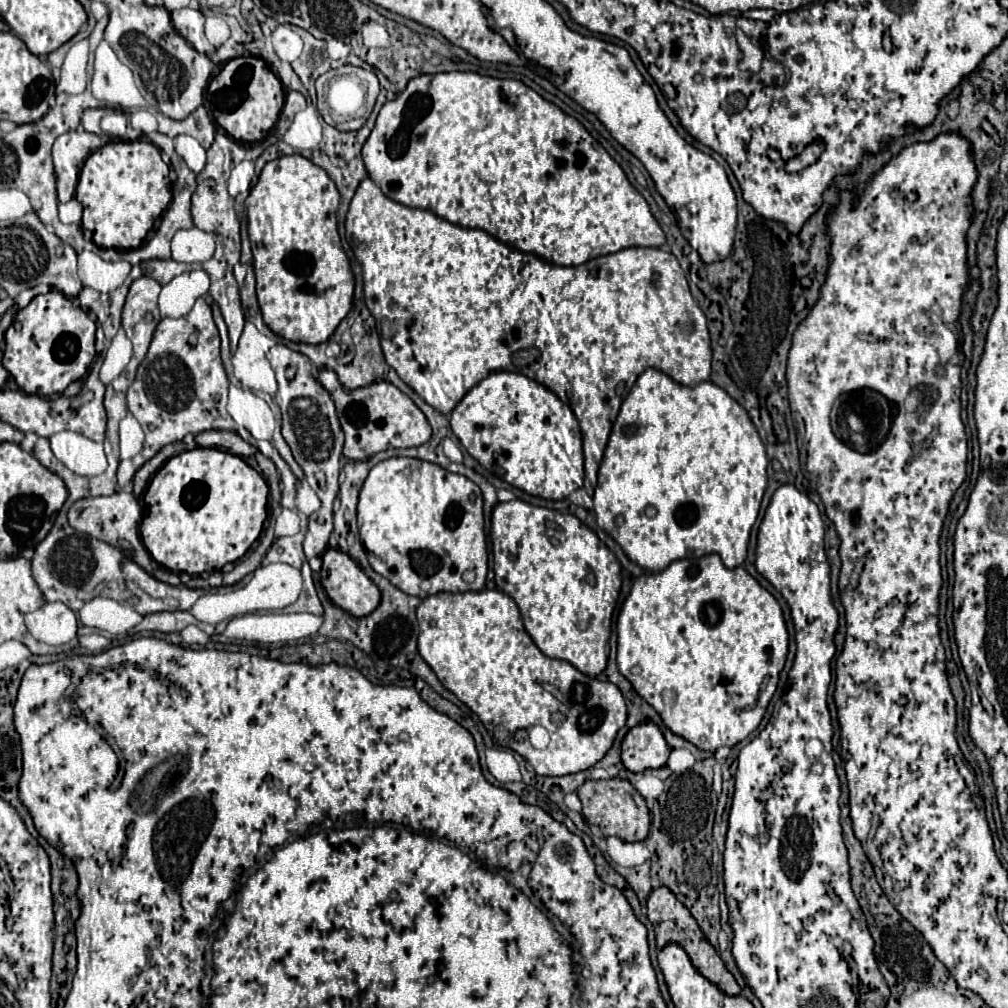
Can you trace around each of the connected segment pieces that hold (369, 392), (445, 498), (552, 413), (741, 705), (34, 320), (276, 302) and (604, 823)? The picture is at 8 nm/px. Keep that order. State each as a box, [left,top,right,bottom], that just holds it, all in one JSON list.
[[317,368,431,460],[357,458,487,596],[449,372,583,500],[617,554,787,750],[3,290,95,396],[245,154,353,344],[577,778,649,842]]

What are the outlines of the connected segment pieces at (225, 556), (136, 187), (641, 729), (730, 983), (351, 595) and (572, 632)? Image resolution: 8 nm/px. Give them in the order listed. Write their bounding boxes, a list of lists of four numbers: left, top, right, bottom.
[[141,448,267,574],[75,140,171,250],[621,722,669,772],[647,886,741,996],[321,548,381,618],[489,500,621,676]]

